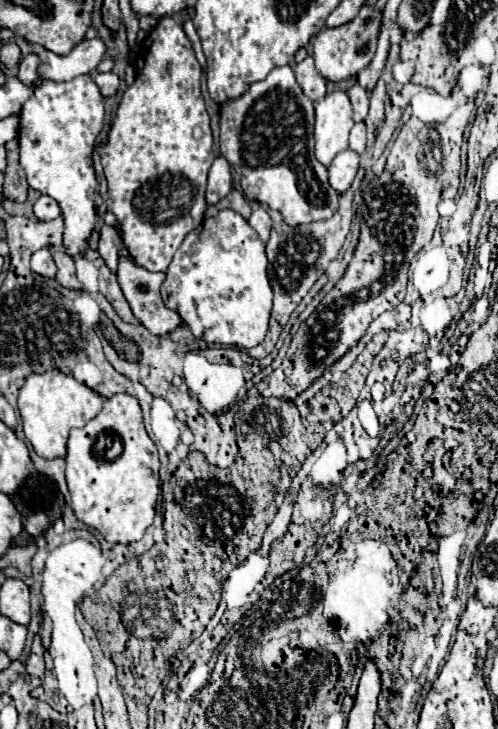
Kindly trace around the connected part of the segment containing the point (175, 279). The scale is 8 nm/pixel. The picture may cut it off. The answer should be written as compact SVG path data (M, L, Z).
M221 210L215 216L205 218L201 226L187 234L165 272L161 296L165 306L181 316L195 338L235 348L253 348L261 344L267 334L273 300L273 290L267 278L265 244L241 214L233 210Z

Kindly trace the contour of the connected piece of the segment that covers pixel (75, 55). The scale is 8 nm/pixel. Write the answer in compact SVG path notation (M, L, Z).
M101 38L83 40L67 56L57 56L41 48L39 74L49 80L73 80L81 74L93 72L99 66L99 62L105 58L105 54L107 54L107 46L103 44Z

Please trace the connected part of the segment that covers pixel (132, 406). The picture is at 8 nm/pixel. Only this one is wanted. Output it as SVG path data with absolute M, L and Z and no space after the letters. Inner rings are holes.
M115 394L105 400L103 410L83 428L73 428L67 442L67 486L73 498L75 516L89 528L99 530L111 544L129 544L139 540L155 518L155 504L161 492L159 456L153 440L147 436L137 398Z

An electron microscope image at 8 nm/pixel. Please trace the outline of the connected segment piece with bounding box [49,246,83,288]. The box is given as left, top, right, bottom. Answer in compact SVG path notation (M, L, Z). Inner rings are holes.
M49 246L49 250L53 252L53 260L57 264L57 276L55 280L65 286L65 288L83 288L81 282L75 276L75 264L73 258L65 252L65 250L55 250L53 246Z

